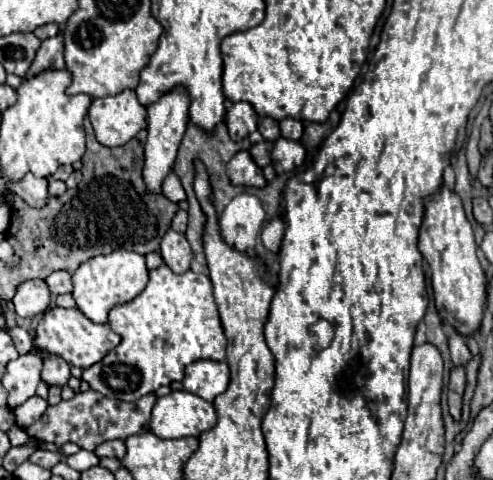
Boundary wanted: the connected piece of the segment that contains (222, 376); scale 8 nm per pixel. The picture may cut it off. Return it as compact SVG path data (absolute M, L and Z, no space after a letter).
M198 360L186 368L186 376L182 380L184 390L212 402L218 394L228 388L230 370L226 362L214 360Z

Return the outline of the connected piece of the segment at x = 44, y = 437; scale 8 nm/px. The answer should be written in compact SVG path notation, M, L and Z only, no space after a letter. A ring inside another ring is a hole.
M96 390L78 392L72 400L62 400L56 406L50 406L42 418L38 418L32 426L26 428L26 432L36 438L38 442L52 442L56 446L62 446L66 442L74 442L84 450L96 450L106 440L126 440L134 434L148 432L150 414L156 404L156 394L144 396L138 402L122 402L114 398L106 398ZM150 412L150 414L148 414Z

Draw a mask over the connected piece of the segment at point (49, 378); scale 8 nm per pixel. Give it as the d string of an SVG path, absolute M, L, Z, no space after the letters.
M32 350L36 356L42 358L42 380L48 386L64 386L70 378L70 366L68 362L64 362L64 358L50 354L50 352L42 352L42 350Z

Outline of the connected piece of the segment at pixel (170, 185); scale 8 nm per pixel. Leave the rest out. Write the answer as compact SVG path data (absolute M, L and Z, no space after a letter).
M174 172L166 176L166 180L164 180L164 184L162 184L162 194L164 194L168 200L172 200L172 202L182 202L182 200L186 200L186 192L184 192L184 188L182 188L182 184L180 184L180 178L178 178Z

